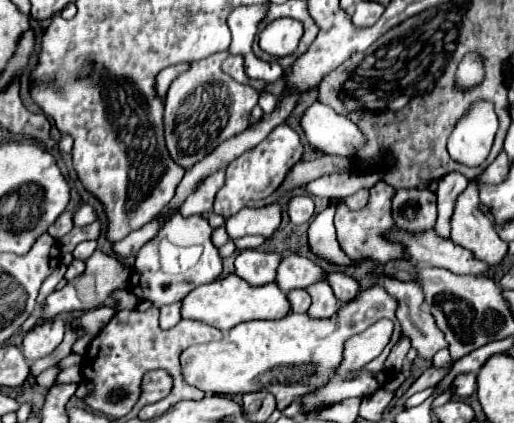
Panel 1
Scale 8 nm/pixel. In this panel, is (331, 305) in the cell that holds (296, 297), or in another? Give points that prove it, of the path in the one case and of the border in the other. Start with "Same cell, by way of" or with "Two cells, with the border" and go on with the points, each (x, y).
Two cells, with the border (304, 289), (310, 295), (310, 307), (307, 312)

